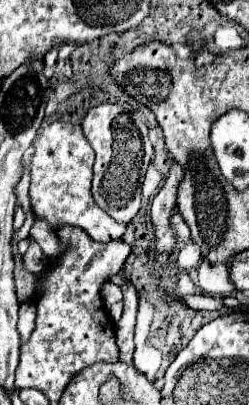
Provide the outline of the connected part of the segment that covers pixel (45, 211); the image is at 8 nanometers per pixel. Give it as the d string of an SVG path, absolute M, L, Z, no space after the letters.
M52 122L44 136L34 144L34 158L30 164L30 200L38 216L46 218L50 226L70 224L82 228L96 242L110 242L122 238L126 224L114 222L90 194L94 166L94 150L78 124Z

